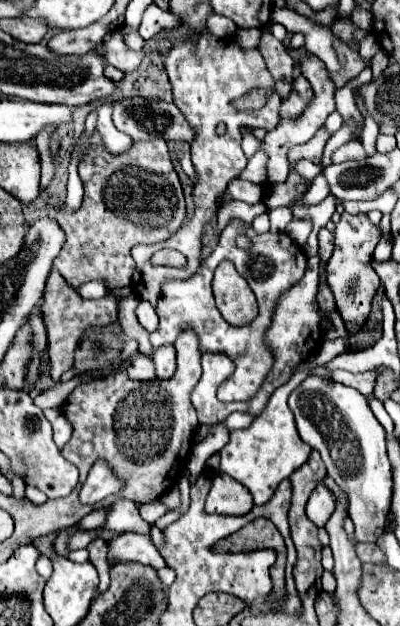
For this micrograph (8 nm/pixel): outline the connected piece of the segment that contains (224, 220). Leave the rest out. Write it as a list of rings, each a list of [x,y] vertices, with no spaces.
[[[227,203],[219,207],[217,213],[217,227],[215,231],[221,233],[225,229],[225,225],[231,221],[231,217],[255,217],[259,213],[259,207],[255,205],[245,205],[245,203]]]

